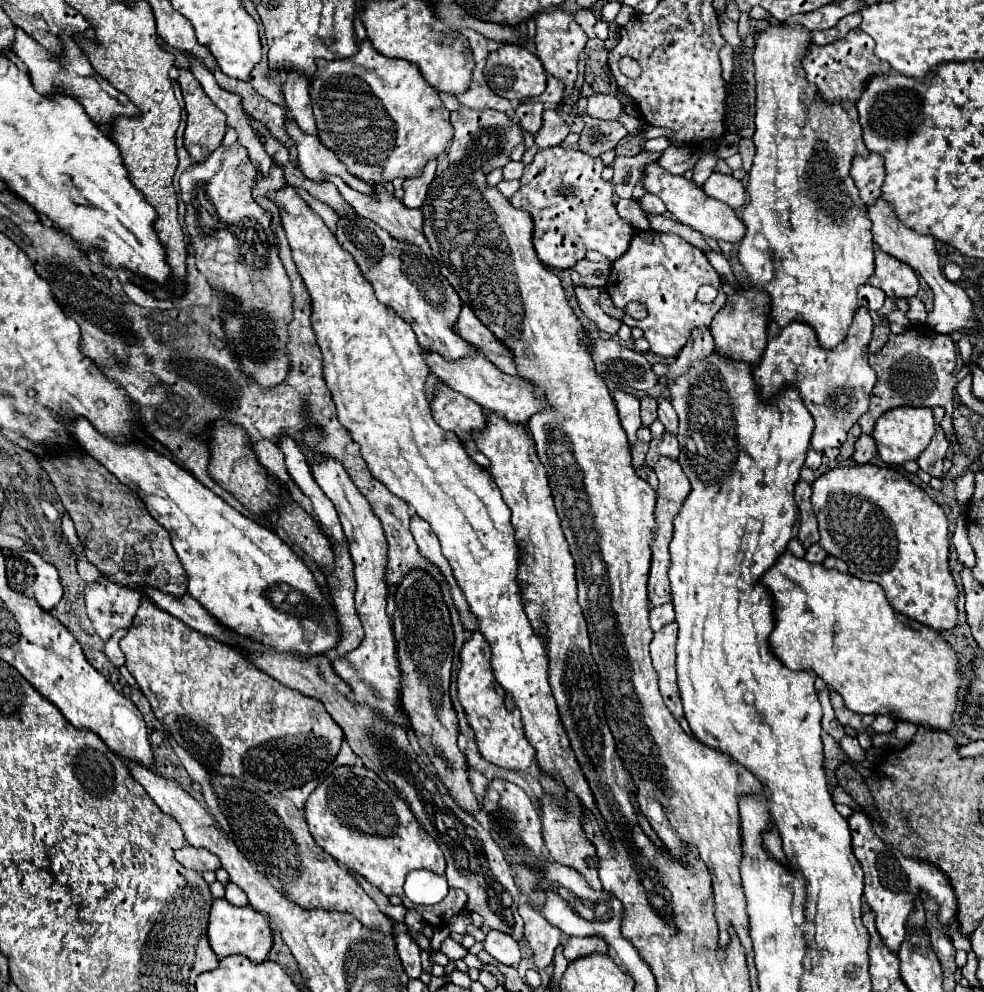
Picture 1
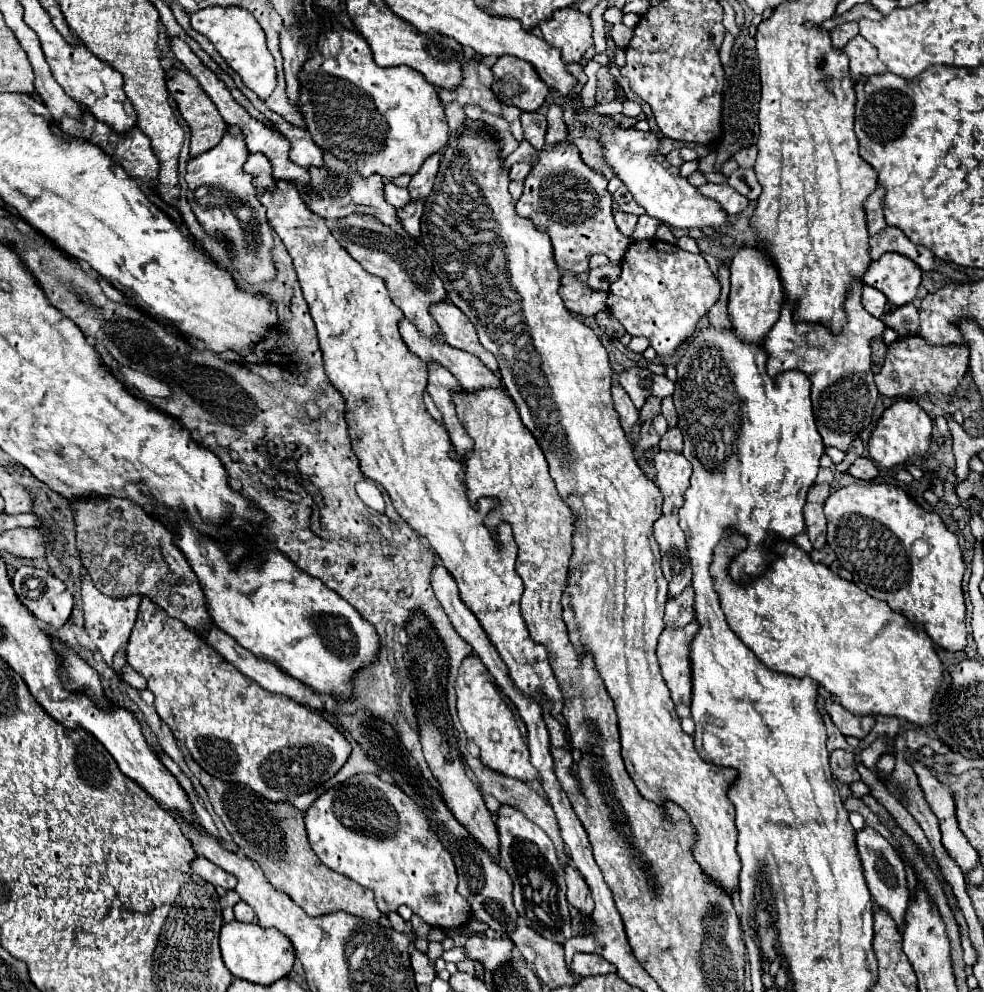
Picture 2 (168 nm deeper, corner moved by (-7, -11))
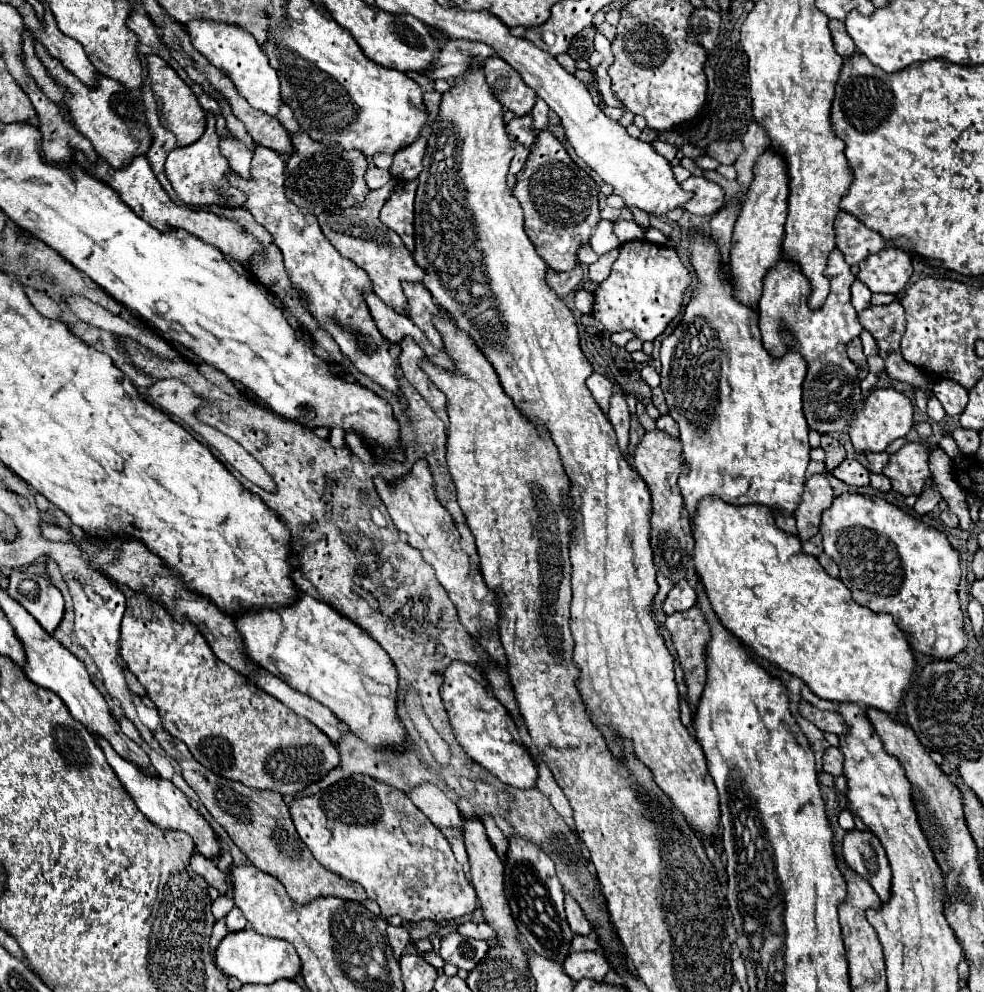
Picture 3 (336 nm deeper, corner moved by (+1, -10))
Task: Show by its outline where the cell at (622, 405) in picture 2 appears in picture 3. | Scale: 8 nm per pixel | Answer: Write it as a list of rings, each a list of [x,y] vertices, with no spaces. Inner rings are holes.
[[[593,373],[593,375],[587,379],[587,387],[589,387],[591,395],[595,397],[597,405],[601,407],[601,411],[607,415],[607,413],[609,413],[609,399],[611,399],[611,395],[613,395],[613,383],[611,383],[605,375]]]

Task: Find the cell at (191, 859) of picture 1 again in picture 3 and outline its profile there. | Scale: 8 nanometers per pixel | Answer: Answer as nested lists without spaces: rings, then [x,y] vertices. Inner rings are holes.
[[[193,853],[191,857],[191,869],[201,875],[211,887],[215,887],[221,895],[227,893],[227,875],[217,867],[213,859],[203,857],[201,853]]]

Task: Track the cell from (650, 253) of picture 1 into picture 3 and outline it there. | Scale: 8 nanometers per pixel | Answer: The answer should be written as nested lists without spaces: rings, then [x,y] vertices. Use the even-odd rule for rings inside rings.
[[[647,239],[629,241],[619,247],[611,275],[595,289],[593,317],[599,319],[609,333],[629,329],[641,341],[655,341],[667,325],[683,311],[683,297],[691,287],[691,273],[681,263],[675,249],[655,245]]]

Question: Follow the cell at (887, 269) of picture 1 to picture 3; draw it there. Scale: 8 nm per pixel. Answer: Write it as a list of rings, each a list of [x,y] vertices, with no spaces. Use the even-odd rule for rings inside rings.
[[[885,247],[859,263],[859,267],[861,271],[857,279],[863,281],[873,293],[897,295],[913,275],[911,257],[897,247]]]

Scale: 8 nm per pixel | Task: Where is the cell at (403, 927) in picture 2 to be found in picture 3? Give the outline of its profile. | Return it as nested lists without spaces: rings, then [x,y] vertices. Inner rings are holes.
[[[389,923],[389,927],[387,927],[387,937],[389,937],[389,945],[393,947],[395,957],[399,959],[401,953],[403,953],[403,947],[405,947],[407,943],[411,943],[411,935],[409,935],[409,931],[407,931],[405,927],[401,927],[401,925],[395,927],[395,925]]]

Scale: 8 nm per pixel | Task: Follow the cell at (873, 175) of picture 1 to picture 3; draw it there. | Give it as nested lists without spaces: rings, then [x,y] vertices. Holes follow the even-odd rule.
[[[841,211],[835,221],[837,231],[837,247],[845,255],[845,261],[849,265],[861,263],[869,255],[885,249],[885,239],[881,235],[875,235],[873,229],[865,227],[855,215]]]

